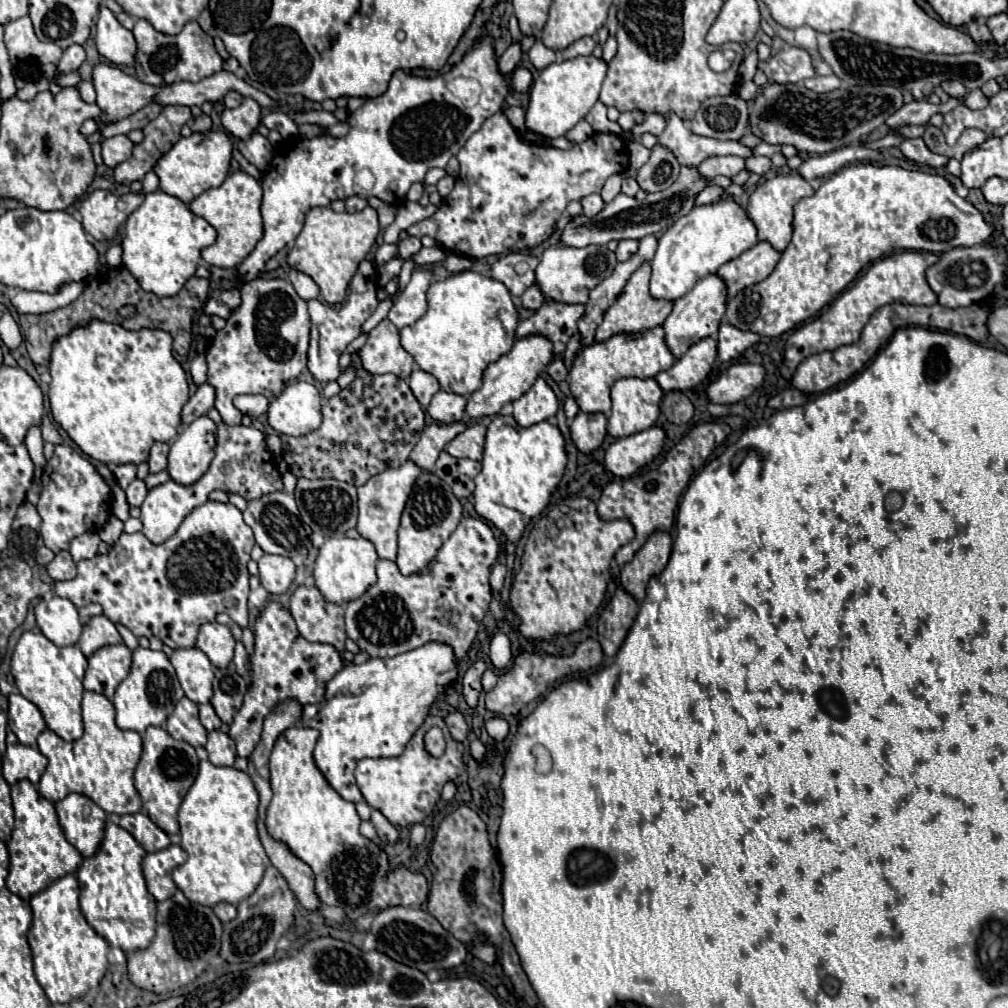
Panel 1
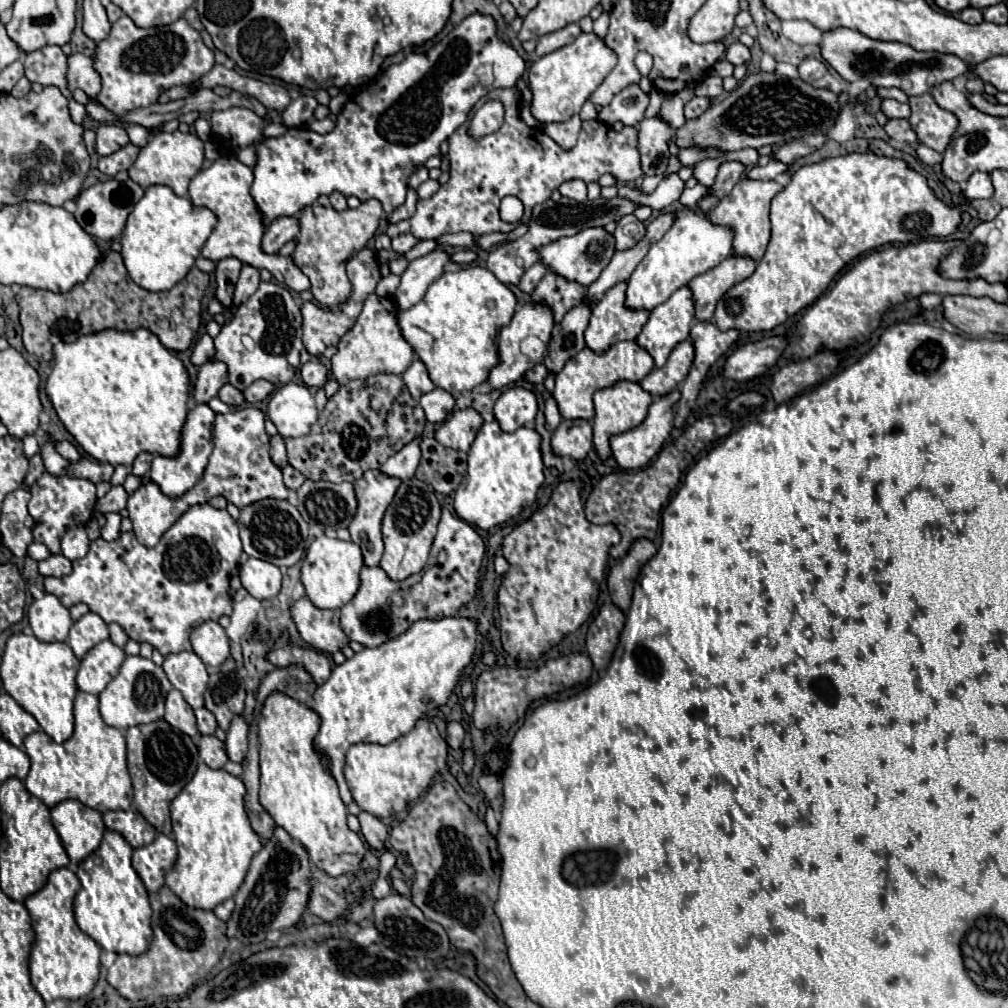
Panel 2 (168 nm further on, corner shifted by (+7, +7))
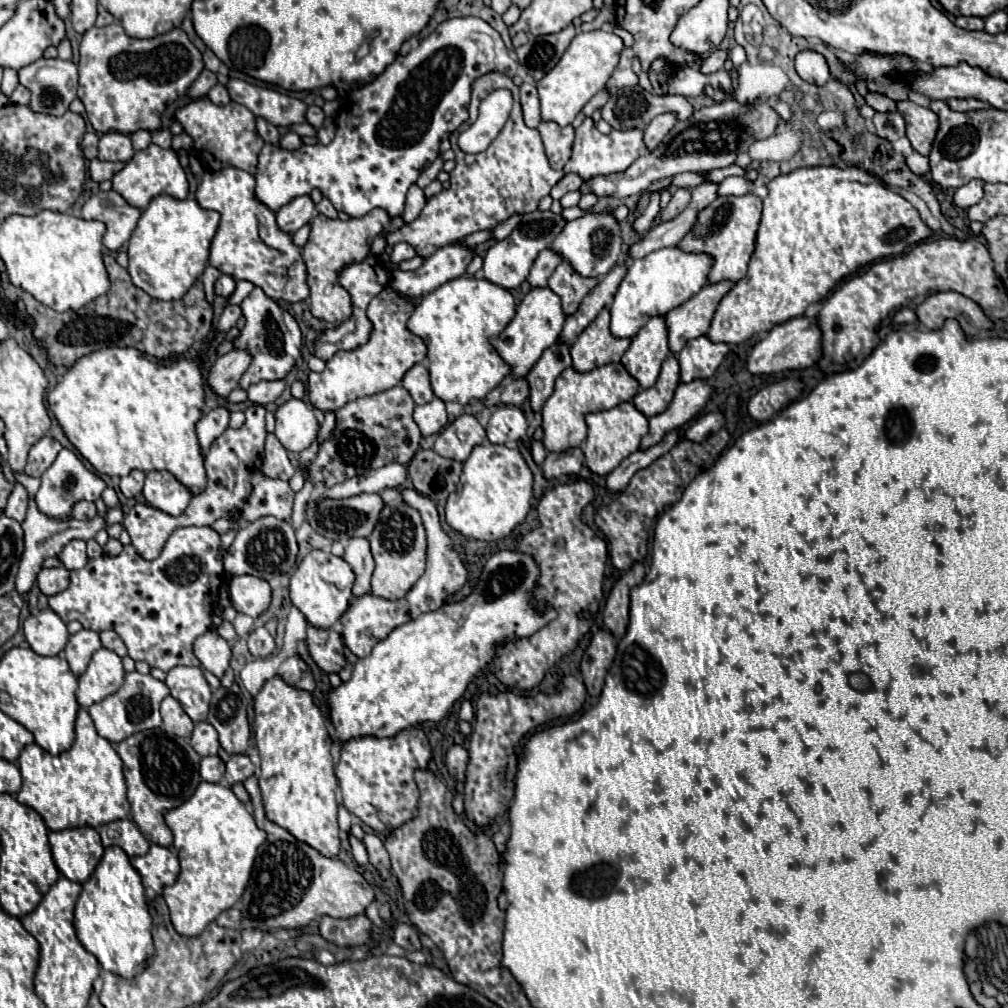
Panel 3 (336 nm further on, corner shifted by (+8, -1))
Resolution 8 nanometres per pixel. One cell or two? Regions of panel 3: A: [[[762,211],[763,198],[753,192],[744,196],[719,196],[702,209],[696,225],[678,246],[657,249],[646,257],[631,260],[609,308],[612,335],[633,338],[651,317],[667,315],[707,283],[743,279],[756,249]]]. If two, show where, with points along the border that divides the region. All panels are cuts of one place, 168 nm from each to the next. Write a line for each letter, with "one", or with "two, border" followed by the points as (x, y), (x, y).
A: two, border (676, 246), (687, 251), (707, 252), (712, 257), (713, 263), (707, 277), (709, 281)

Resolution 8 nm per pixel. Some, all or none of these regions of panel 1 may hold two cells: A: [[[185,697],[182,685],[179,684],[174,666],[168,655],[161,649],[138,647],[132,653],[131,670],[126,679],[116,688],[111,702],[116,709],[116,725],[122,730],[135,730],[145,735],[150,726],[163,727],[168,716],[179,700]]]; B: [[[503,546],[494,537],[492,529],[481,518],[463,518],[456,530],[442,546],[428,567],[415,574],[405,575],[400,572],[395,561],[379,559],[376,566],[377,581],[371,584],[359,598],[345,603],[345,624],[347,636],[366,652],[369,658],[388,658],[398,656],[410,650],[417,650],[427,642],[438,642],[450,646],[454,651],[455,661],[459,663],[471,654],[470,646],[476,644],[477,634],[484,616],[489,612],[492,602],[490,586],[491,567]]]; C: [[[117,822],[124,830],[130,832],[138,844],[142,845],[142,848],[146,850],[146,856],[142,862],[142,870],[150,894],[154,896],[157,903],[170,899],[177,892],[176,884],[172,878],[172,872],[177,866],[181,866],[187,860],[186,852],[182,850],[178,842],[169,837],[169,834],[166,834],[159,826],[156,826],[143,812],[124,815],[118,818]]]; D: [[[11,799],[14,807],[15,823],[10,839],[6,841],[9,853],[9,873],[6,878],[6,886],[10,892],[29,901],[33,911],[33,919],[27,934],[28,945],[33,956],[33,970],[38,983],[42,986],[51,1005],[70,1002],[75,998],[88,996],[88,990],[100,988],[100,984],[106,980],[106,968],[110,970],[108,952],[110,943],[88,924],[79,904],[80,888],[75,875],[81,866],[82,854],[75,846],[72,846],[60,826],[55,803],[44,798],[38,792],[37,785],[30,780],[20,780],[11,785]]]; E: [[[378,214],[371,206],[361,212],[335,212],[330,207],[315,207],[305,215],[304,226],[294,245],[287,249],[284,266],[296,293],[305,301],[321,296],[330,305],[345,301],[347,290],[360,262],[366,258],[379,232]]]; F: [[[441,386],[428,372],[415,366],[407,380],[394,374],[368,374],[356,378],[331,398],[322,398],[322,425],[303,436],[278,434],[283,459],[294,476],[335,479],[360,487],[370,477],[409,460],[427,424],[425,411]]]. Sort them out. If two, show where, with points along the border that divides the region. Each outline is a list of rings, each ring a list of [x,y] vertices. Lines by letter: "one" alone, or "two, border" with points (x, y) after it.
A: one
B: one
C: two, border (174, 841), (157, 851), (146, 853)
D: two, border (74, 873), (66, 873), (55, 879), (29, 901)
E: two, border (288, 270), (294, 269), (306, 273), (318, 286), (320, 295)
F: two, border (407, 380), (407, 385), (413, 396), (425, 410)

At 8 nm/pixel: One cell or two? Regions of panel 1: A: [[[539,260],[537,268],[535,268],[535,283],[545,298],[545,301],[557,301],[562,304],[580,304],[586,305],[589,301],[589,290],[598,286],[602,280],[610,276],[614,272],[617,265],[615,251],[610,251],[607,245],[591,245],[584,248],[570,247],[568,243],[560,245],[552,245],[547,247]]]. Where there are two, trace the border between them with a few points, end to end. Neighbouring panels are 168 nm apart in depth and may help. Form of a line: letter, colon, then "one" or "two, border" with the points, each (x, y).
A: one

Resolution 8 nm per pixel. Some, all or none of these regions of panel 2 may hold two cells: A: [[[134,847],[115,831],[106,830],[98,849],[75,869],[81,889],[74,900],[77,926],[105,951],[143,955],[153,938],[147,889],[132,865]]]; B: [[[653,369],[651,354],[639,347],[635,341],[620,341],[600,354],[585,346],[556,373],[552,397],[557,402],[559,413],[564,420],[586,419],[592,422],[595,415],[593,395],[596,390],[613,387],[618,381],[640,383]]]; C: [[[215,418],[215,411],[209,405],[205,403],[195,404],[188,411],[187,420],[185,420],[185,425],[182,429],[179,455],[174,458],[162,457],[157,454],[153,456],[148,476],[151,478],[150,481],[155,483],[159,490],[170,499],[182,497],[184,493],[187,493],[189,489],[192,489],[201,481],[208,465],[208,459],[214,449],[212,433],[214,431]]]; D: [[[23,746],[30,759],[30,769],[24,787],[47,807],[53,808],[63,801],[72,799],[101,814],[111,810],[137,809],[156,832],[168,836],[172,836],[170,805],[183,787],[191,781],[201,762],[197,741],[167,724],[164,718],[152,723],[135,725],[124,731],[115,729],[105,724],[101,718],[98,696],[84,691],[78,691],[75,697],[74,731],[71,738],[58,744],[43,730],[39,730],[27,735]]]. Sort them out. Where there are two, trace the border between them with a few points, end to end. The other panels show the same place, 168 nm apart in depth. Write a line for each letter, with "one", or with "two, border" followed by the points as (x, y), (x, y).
A: one
B: one
C: one
D: two, border (123, 731), (126, 765), (132, 786), (131, 805), (133, 808)

